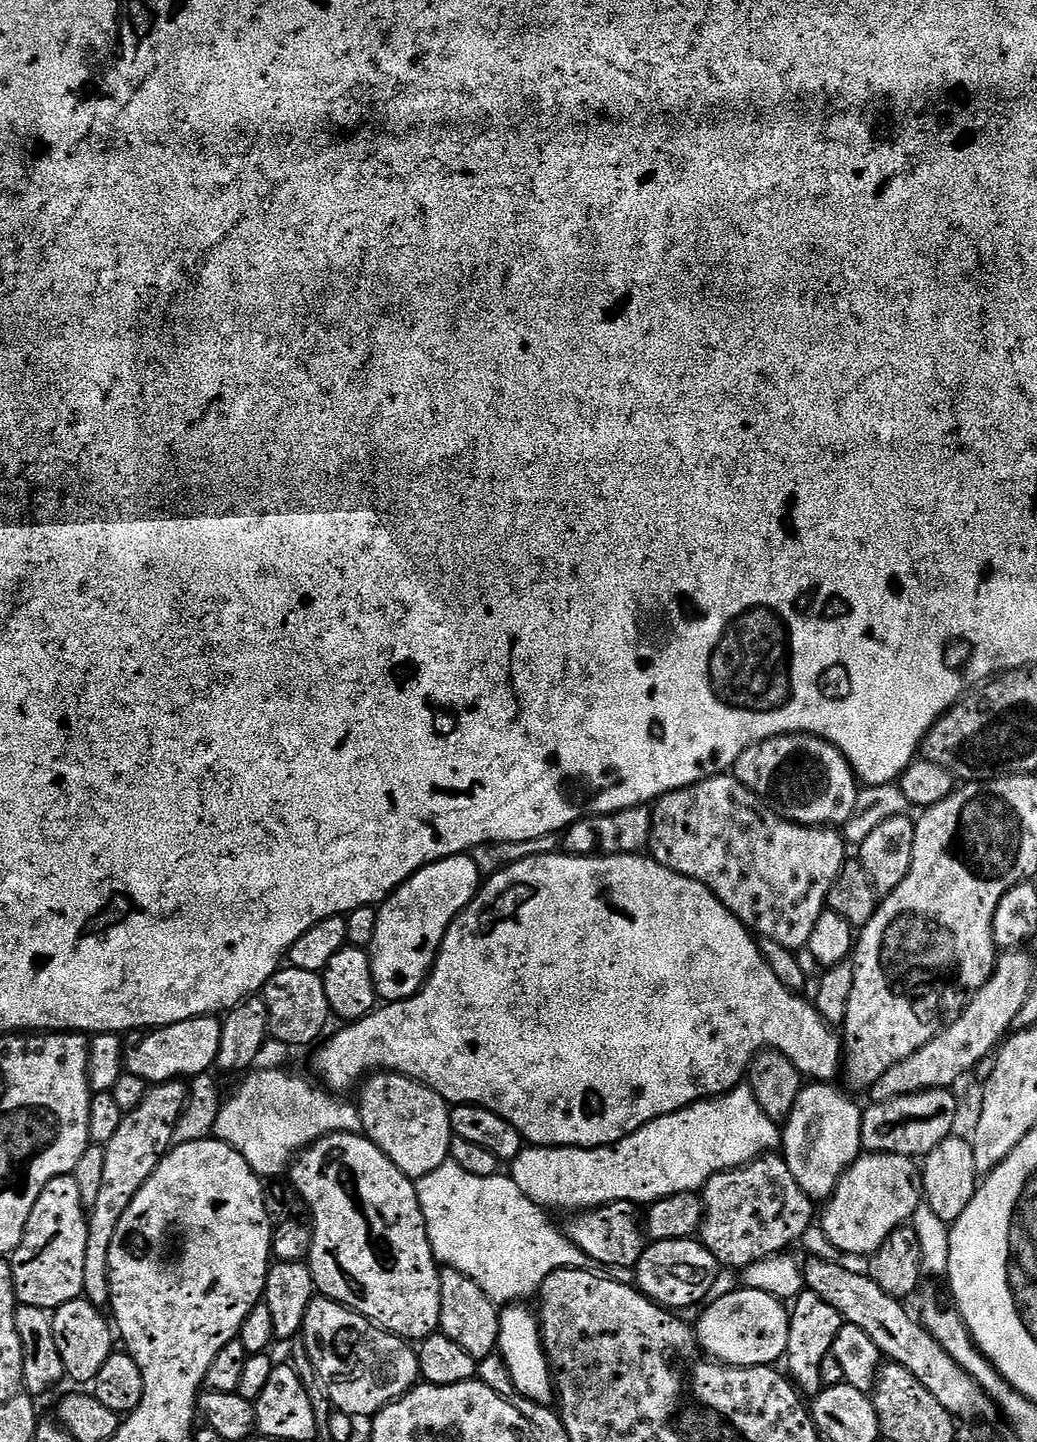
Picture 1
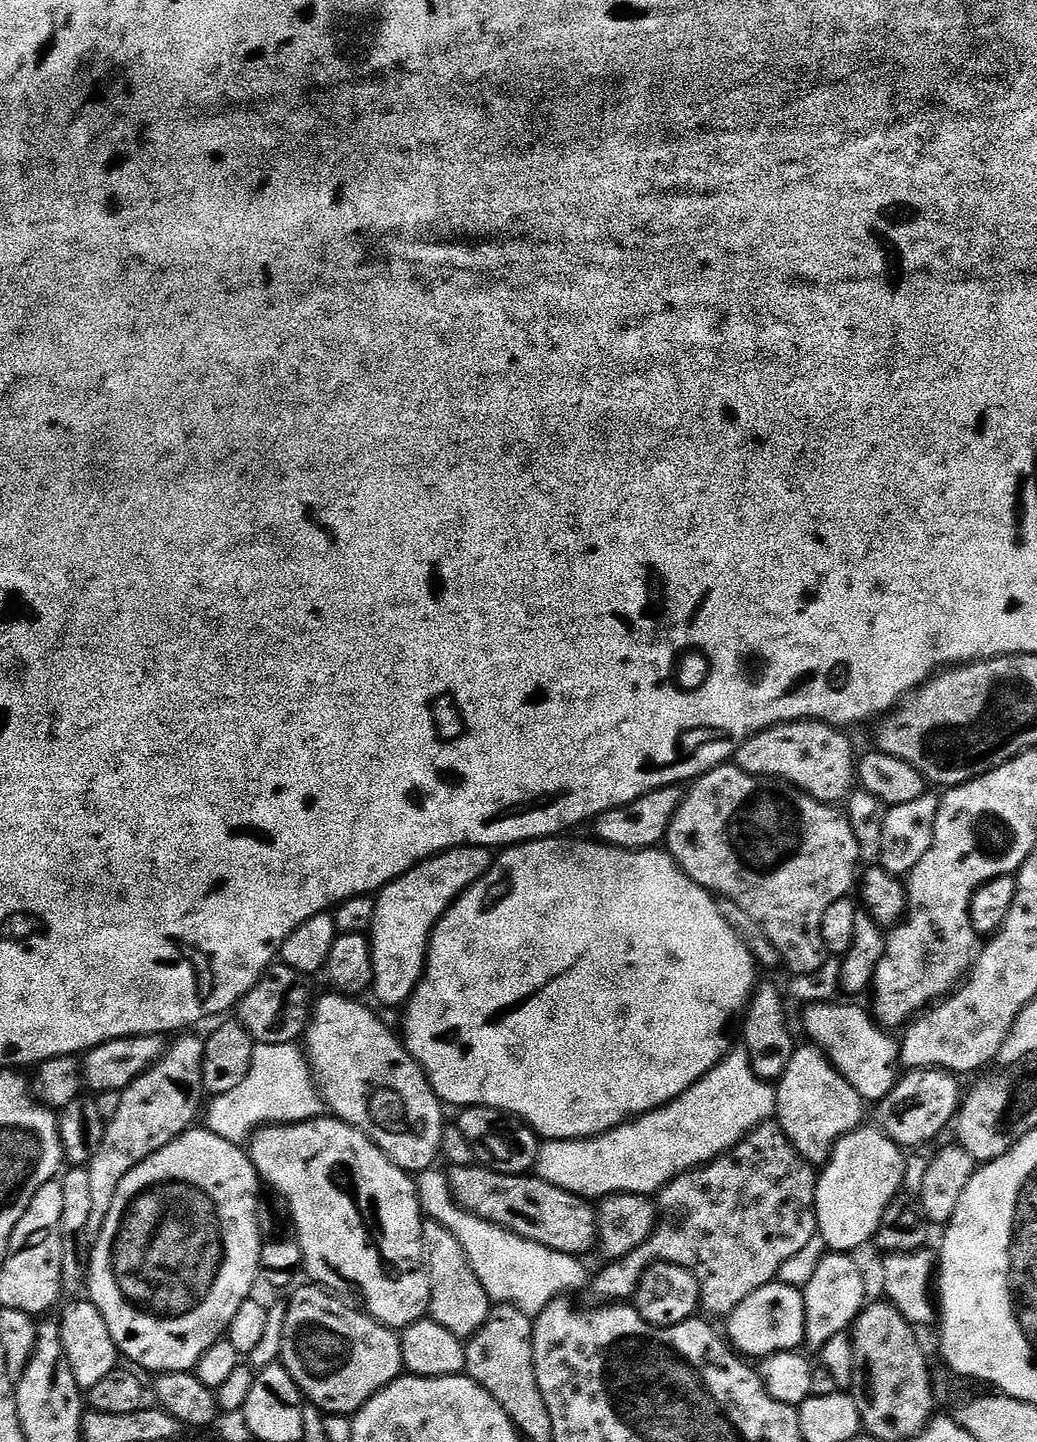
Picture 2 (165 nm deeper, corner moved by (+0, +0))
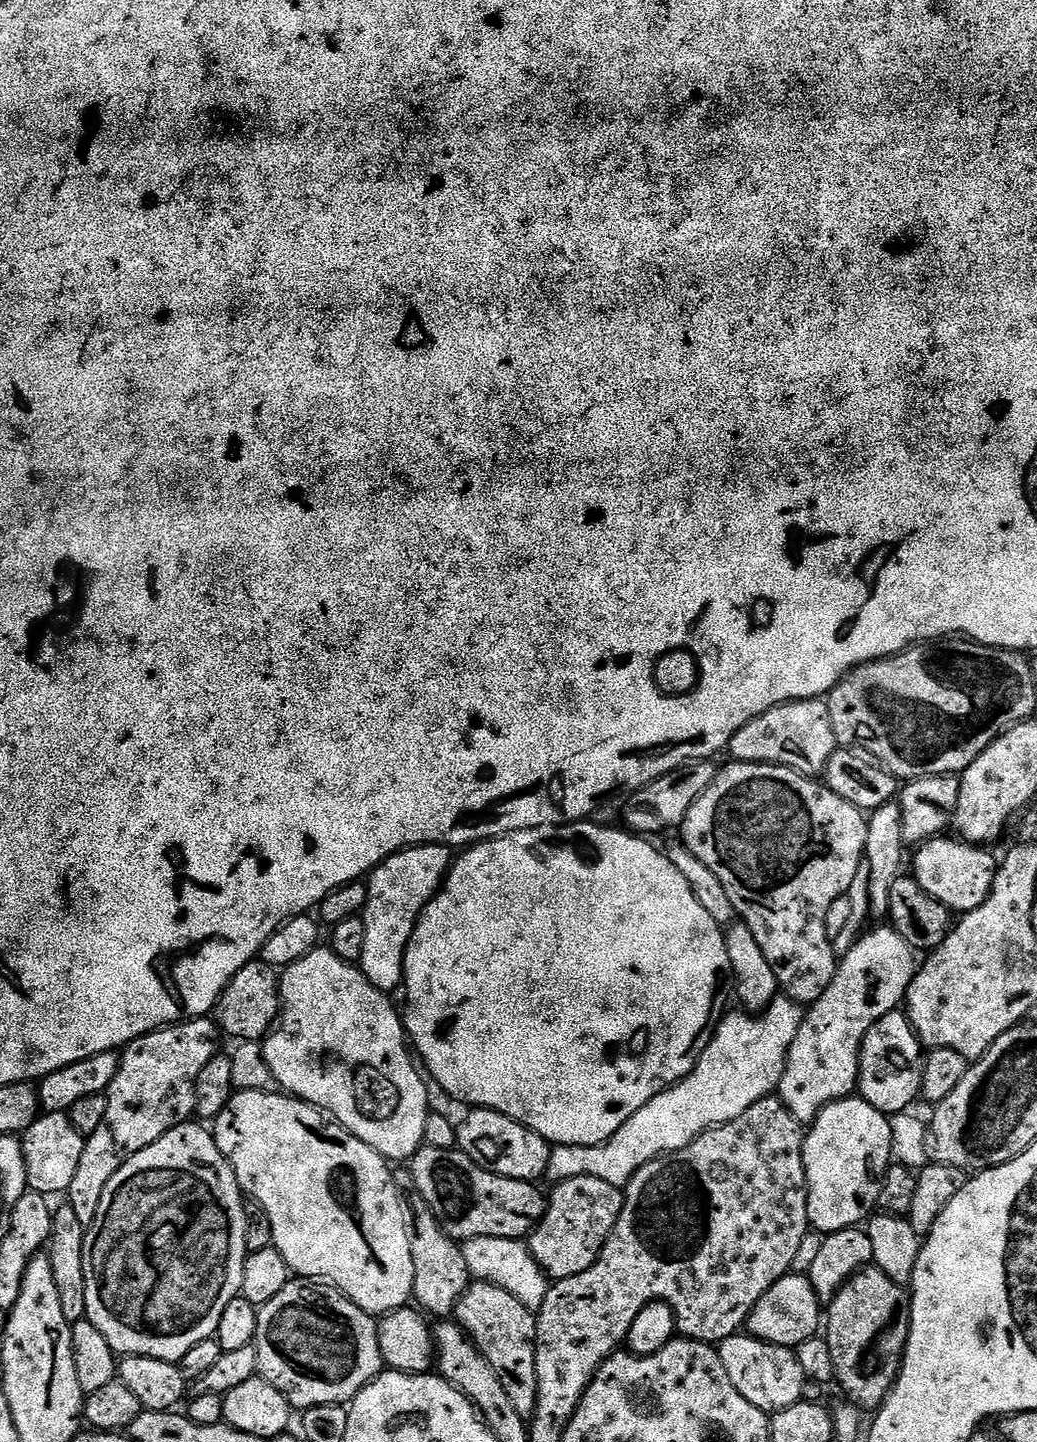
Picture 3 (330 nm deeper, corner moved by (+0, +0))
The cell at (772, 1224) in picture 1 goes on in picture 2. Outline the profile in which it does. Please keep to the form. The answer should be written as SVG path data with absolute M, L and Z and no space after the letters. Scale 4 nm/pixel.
M771 1119L765 1124L759 1124L753 1132L740 1139L740 1143L732 1147L731 1150L718 1156L706 1165L693 1168L690 1172L682 1172L679 1176L675 1176L671 1182L661 1188L658 1193L658 1219L656 1228L652 1232L650 1238L646 1238L646 1242L642 1242L642 1246L638 1246L638 1250L634 1250L629 1256L623 1256L620 1260L613 1260L605 1263L604 1269L600 1273L593 1275L590 1280L590 1292L597 1296L600 1302L628 1302L635 1297L636 1287L640 1285L642 1274L651 1264L656 1264L659 1260L662 1262L670 1262L682 1266L686 1270L690 1270L690 1274L694 1274L694 1278L700 1287L700 1308L708 1311L709 1317L721 1316L727 1318L732 1315L742 1302L746 1302L746 1298L750 1298L750 1294L754 1294L754 1290L758 1290L762 1286L773 1283L779 1277L782 1270L782 1262L786 1262L790 1258L794 1258L794 1254L798 1254L798 1250L802 1250L802 1246L806 1246L806 1242L810 1242L810 1238L818 1235L816 1226L816 1181L818 1172L813 1165L807 1164L798 1154L798 1150L794 1150L794 1146L790 1142L790 1138L786 1138L786 1134L782 1130L782 1126L775 1120Z

